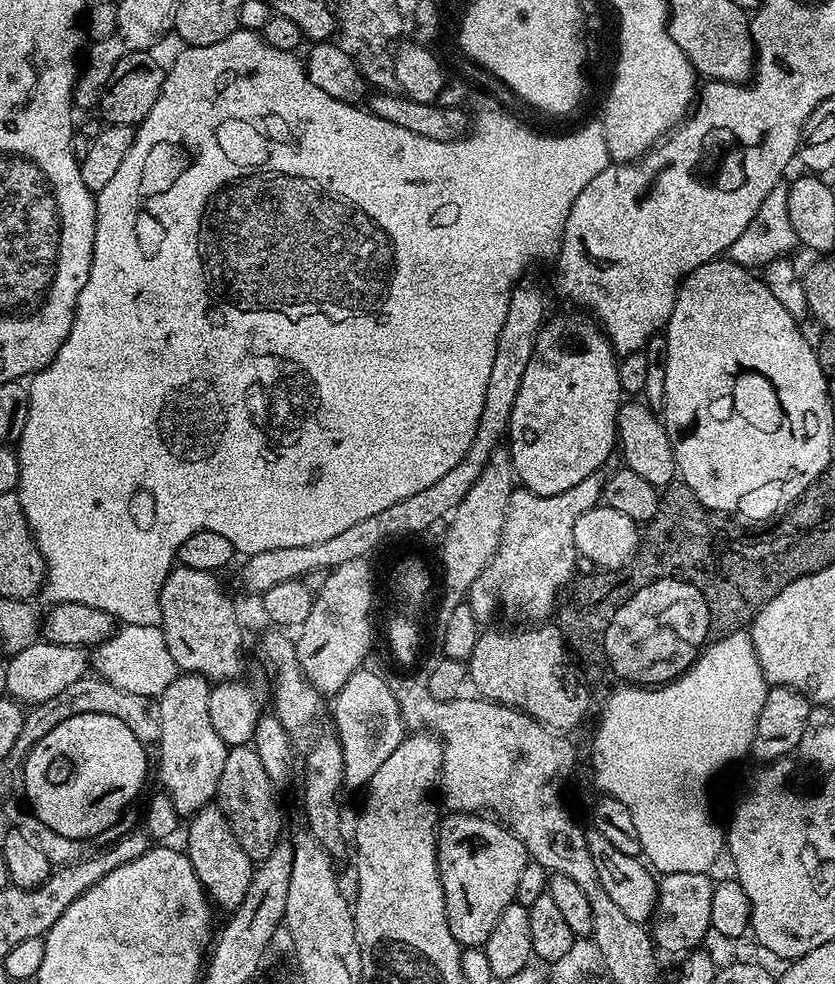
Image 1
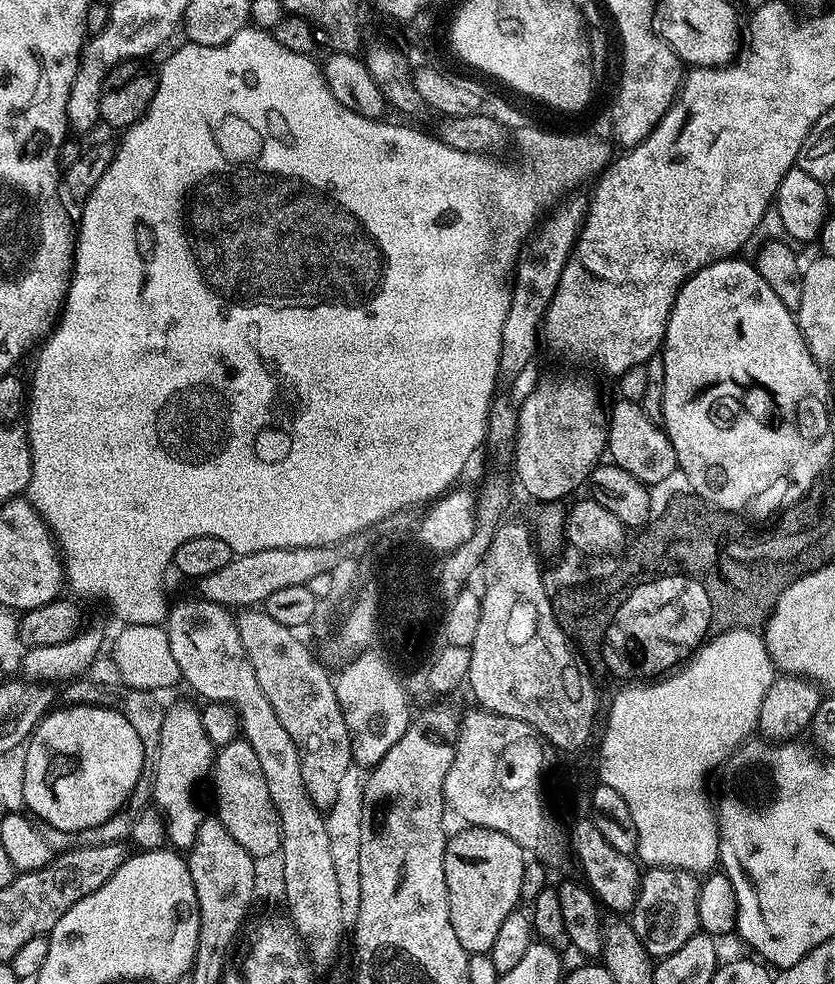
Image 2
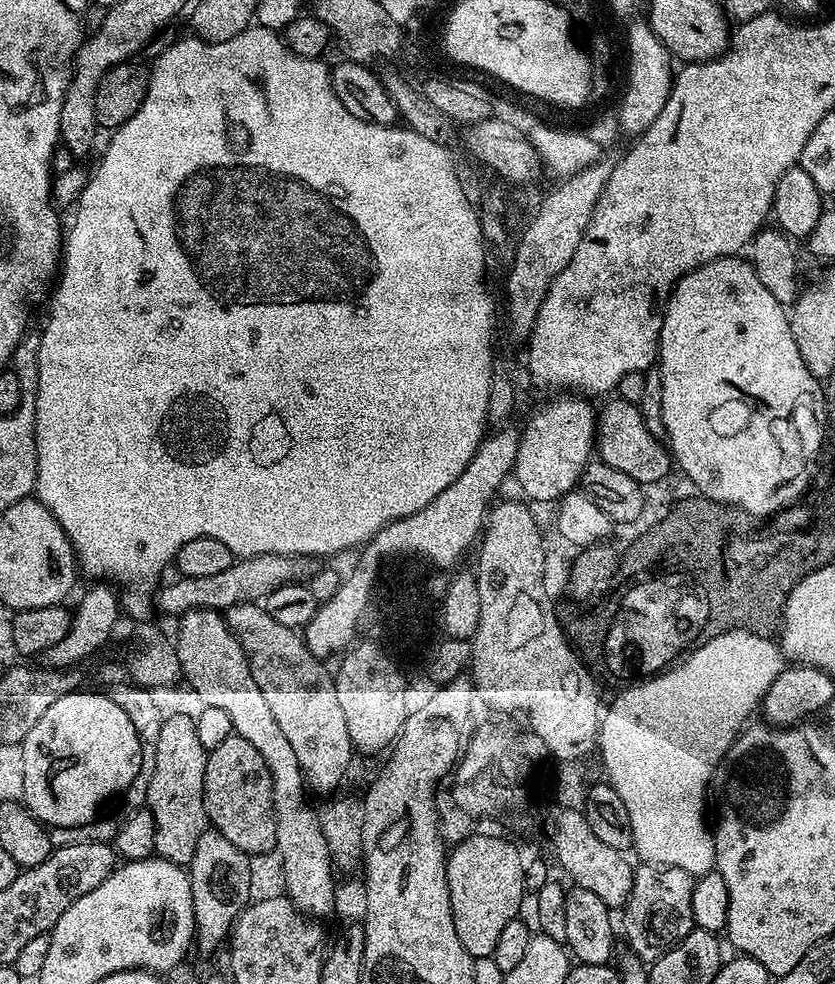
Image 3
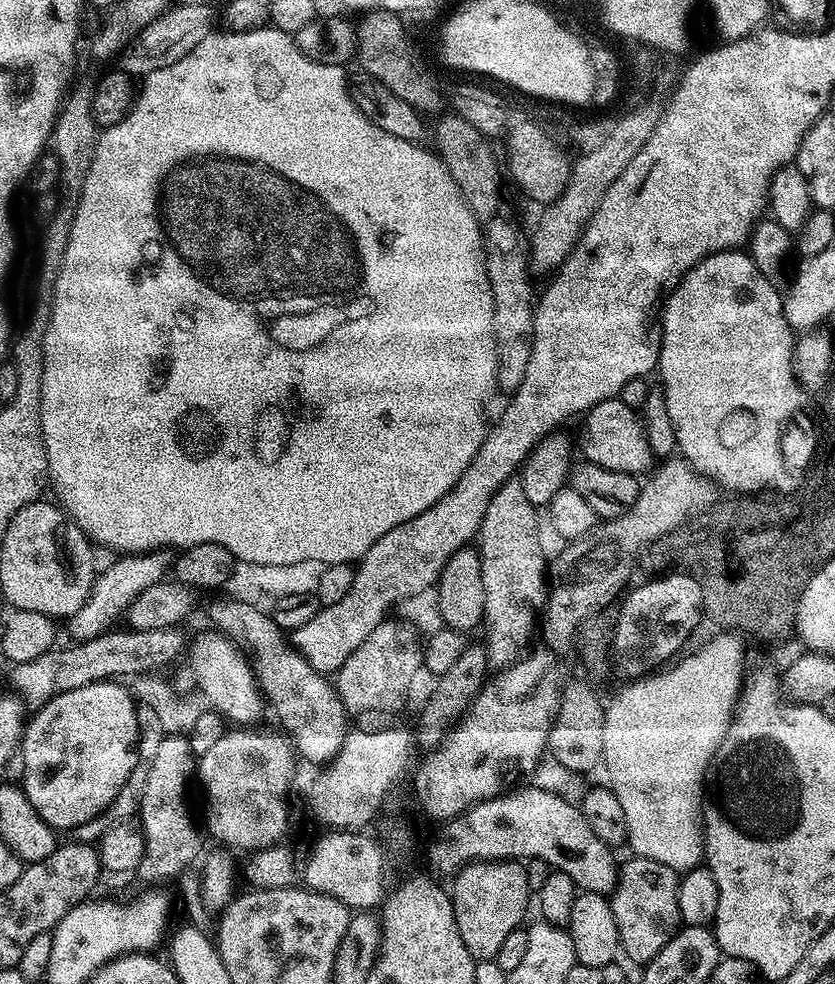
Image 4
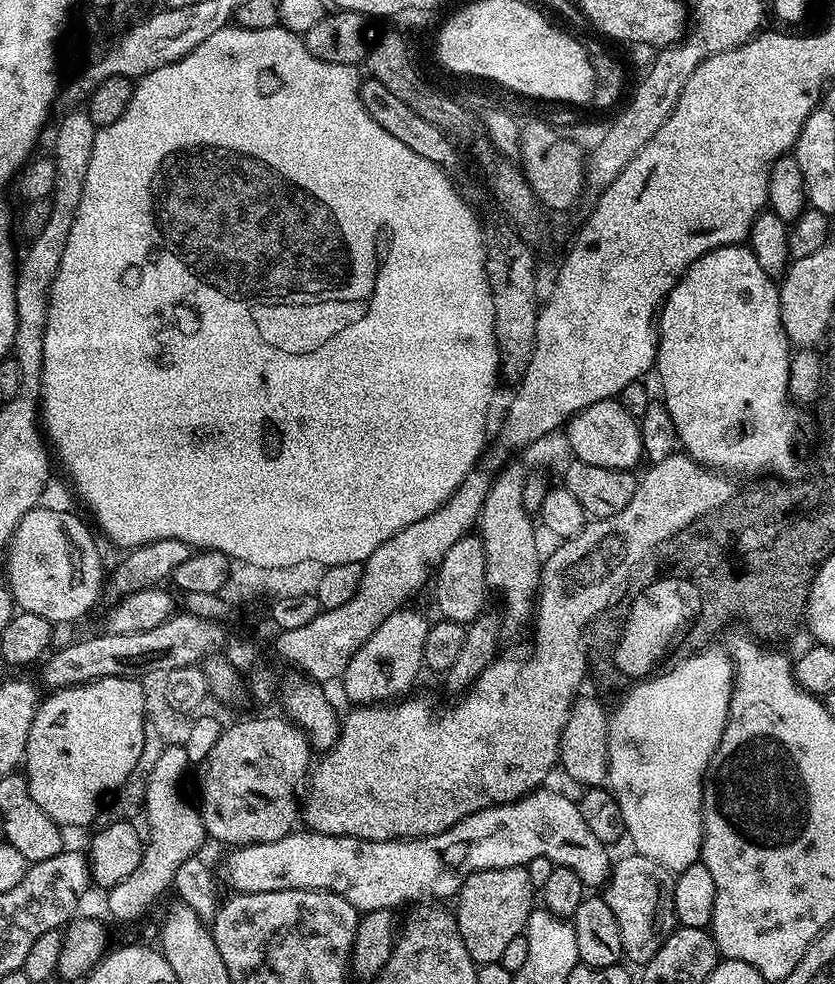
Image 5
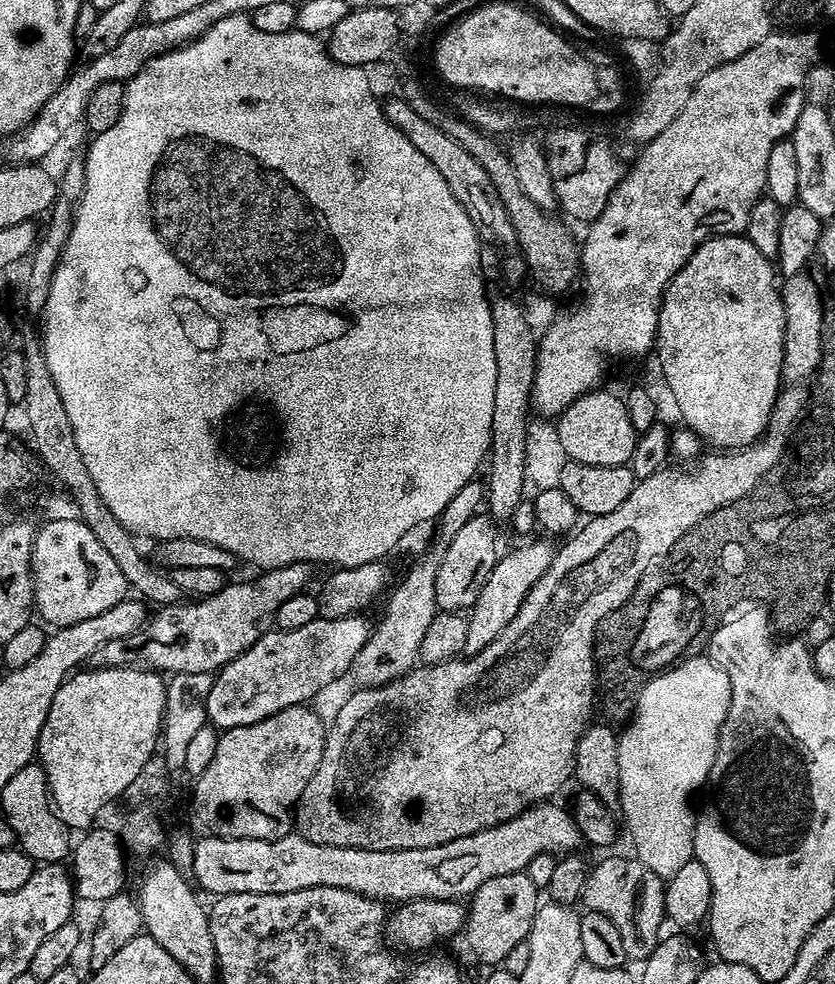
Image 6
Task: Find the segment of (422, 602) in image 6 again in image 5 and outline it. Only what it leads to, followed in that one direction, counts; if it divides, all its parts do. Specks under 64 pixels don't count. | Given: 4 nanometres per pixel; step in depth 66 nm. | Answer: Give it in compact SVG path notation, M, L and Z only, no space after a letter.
M405 606L390 614L382 626L370 634L366 643L348 659L342 677L345 692L353 705L380 706L413 691L412 683L424 668L422 646L426 642L429 623L429 617L415 612L412 606Z

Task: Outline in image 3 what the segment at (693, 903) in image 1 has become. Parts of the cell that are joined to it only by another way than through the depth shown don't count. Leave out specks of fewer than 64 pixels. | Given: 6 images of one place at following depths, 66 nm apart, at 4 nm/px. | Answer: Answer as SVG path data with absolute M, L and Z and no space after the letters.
M645 863L639 867L632 873L632 889L622 909L624 936L635 955L645 962L653 962L661 953L682 942L694 929L692 899L696 882L691 872L681 868Z

